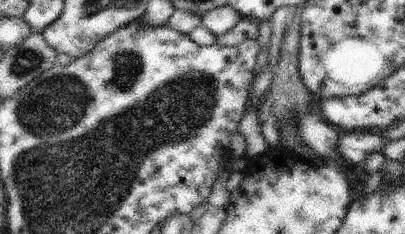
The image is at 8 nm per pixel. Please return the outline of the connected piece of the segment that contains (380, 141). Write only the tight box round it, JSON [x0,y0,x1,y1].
[338,131,388,166]

